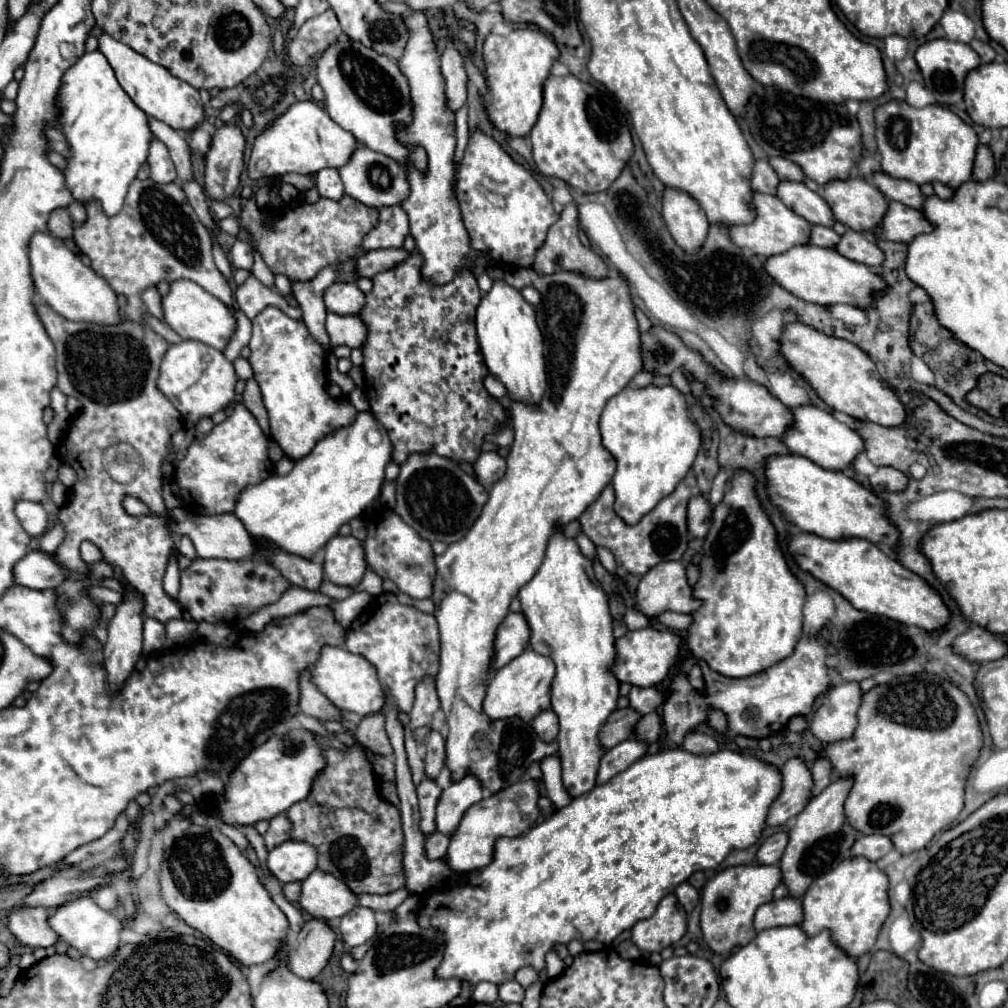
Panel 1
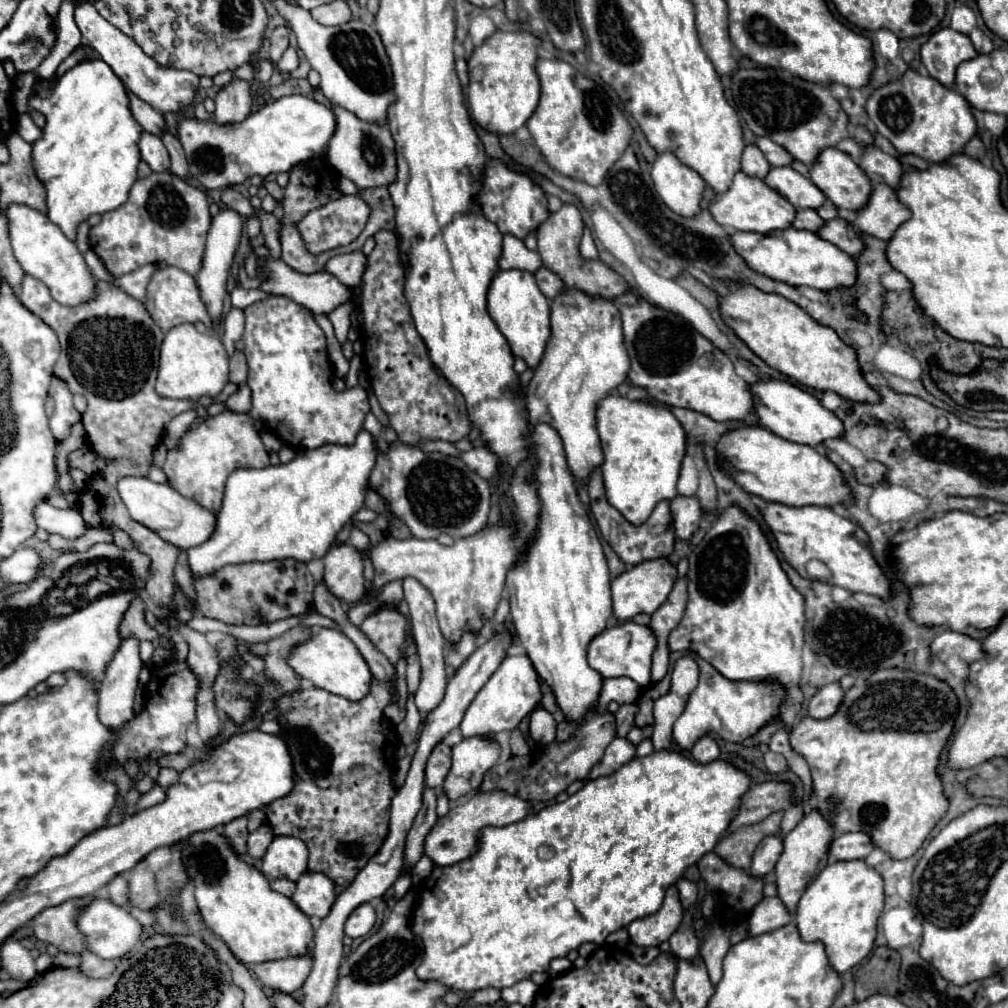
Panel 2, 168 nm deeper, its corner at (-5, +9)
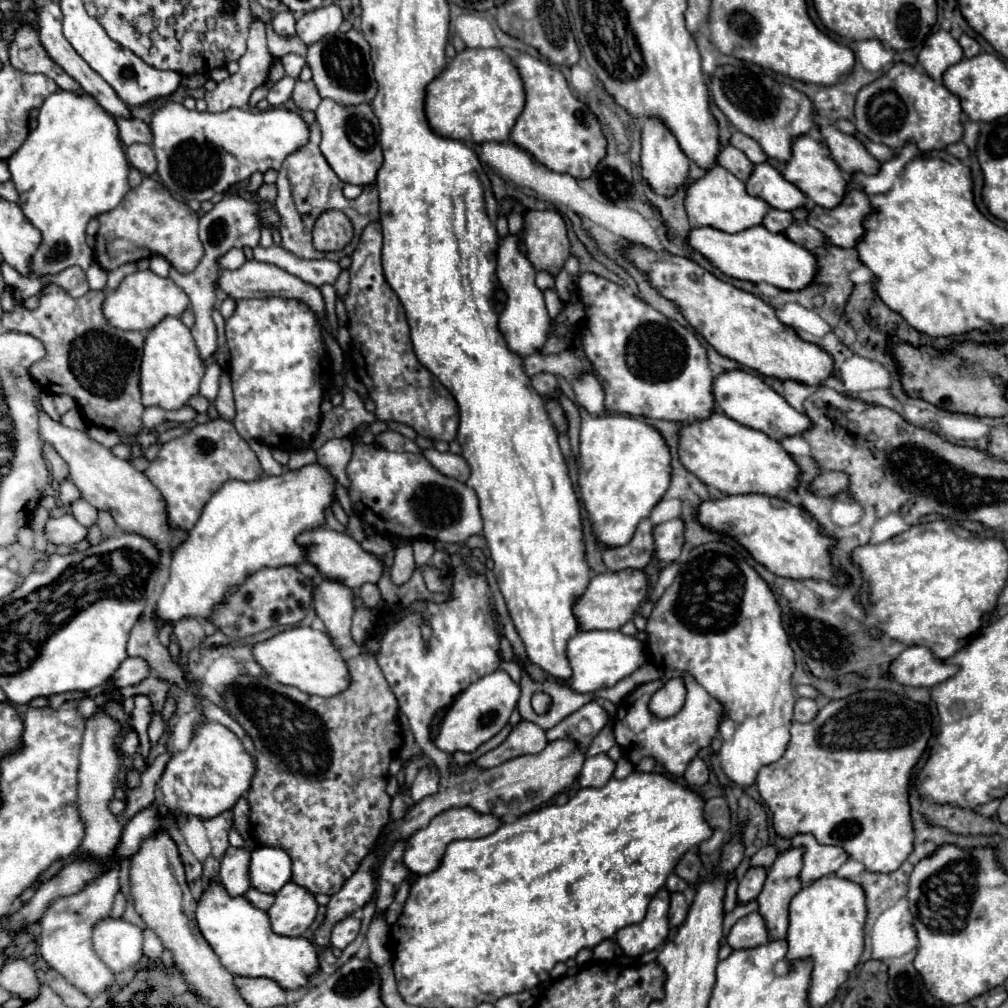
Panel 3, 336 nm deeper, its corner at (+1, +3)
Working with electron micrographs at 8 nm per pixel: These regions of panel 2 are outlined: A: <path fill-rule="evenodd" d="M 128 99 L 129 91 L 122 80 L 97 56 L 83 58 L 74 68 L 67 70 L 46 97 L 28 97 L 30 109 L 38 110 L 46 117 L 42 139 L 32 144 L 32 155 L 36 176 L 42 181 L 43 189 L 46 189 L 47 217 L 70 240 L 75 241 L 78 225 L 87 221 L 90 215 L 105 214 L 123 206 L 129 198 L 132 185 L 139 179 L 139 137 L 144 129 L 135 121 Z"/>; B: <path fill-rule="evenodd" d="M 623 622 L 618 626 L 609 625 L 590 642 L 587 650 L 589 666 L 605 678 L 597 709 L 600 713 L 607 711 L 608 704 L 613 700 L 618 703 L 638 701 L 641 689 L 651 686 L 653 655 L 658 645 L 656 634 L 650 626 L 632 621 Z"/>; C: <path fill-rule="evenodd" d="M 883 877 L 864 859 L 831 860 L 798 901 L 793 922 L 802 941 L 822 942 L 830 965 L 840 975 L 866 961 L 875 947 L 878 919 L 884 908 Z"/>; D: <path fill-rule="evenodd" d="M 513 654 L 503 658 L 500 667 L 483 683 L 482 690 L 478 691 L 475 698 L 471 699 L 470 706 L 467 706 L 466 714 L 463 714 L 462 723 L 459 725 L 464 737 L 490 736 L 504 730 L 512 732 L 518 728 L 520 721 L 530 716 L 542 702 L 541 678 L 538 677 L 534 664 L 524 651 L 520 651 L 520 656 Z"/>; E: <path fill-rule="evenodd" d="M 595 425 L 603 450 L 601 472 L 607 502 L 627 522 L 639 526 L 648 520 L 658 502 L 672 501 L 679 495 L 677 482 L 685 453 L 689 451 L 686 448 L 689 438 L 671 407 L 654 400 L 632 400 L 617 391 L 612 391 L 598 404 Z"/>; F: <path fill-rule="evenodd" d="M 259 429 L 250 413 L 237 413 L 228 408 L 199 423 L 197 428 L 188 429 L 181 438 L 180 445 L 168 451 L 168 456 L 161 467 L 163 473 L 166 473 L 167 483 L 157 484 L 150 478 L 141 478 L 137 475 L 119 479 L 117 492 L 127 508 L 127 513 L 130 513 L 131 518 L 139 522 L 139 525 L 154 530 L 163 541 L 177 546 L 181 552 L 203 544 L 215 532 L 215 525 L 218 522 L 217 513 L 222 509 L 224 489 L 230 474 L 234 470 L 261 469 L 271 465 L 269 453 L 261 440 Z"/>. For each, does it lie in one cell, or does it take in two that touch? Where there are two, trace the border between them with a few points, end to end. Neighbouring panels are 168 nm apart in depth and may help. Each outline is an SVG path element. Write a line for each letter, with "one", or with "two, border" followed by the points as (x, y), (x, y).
A: one
B: two, border (605, 679), (607, 677), (626, 676), (641, 688)
C: one
D: one
E: one
F: two, border (166, 484), (171, 485), (183, 496), (190, 497), (200, 505), (216, 513)

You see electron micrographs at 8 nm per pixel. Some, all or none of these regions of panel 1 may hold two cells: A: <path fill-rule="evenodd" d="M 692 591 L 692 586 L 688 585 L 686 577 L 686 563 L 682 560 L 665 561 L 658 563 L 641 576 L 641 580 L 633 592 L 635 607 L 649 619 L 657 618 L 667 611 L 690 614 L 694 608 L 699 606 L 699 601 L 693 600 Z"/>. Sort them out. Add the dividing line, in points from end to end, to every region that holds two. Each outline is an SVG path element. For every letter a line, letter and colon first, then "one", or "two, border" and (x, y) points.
A: one

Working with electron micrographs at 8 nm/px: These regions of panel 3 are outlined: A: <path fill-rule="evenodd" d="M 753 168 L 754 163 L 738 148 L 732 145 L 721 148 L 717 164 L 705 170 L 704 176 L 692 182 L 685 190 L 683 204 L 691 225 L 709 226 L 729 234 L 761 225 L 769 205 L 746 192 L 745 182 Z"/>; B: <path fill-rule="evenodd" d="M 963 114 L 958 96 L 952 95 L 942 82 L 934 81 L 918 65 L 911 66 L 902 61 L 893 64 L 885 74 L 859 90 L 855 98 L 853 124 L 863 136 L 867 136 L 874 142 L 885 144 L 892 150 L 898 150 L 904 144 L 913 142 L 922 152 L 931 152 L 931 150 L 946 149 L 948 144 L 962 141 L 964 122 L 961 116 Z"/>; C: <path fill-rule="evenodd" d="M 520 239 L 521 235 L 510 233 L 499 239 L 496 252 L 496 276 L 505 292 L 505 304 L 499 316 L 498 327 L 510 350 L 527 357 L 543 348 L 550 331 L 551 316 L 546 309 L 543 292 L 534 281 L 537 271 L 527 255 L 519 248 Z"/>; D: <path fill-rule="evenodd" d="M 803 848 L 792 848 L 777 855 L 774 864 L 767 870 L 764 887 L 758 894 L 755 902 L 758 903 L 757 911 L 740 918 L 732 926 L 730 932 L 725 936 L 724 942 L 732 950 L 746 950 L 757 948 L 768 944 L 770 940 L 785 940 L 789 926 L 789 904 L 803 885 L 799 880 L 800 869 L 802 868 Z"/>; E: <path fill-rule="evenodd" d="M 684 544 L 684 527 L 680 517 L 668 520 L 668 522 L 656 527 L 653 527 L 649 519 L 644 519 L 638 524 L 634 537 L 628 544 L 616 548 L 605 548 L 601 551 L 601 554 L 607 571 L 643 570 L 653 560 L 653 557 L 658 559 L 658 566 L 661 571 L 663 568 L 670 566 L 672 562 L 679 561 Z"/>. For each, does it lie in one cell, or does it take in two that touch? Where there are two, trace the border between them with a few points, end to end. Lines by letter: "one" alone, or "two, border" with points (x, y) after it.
A: two, border (717, 163), (728, 169), (744, 183)
B: one
C: one
D: two, border (757, 911), (763, 919), (767, 936), (770, 939)
E: two, border (654, 527), (652, 531), (653, 556)

